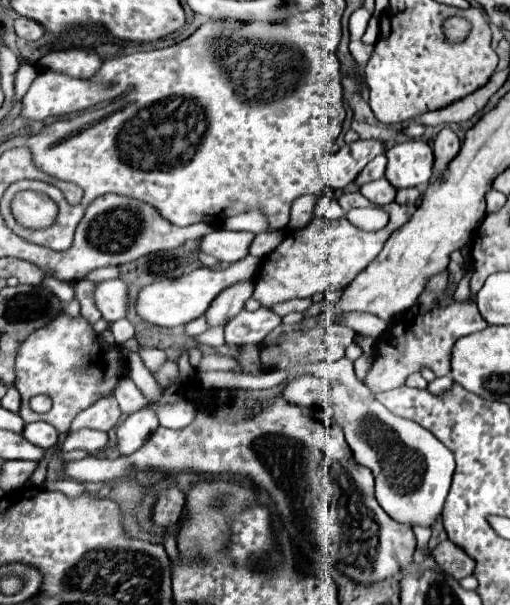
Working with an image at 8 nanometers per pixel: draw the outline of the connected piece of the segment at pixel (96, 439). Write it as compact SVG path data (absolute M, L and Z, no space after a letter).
M83 428L77 432L71 432L69 438L65 438L65 442L61 444L61 450L69 452L69 450L85 450L89 454L105 448L107 444L107 432L101 430L91 430L91 428Z

